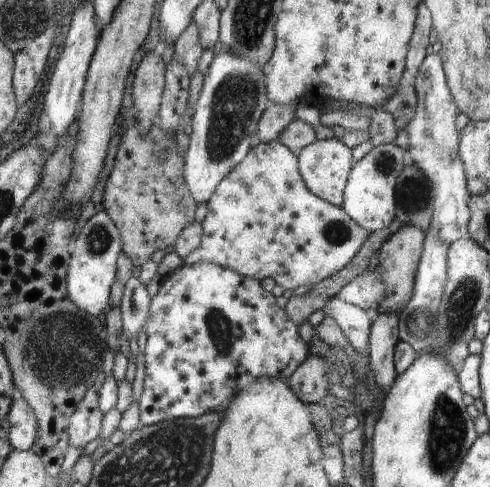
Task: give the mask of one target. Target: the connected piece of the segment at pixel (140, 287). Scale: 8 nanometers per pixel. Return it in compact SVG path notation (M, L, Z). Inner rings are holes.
M138 275L131 276L126 282L121 298L121 317L123 332L129 338L138 335L140 328L144 327L146 317L149 315L150 296L146 286L138 280Z

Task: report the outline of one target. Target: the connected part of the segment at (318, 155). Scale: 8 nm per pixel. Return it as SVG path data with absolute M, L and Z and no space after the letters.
M316 139L308 147L304 147L298 156L299 171L302 173L303 180L307 187L311 189L316 196L328 201L330 204L341 207L343 203L343 192L347 179L350 178L352 170L352 154L350 148L340 139Z

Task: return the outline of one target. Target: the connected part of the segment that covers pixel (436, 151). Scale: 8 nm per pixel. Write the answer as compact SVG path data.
M431 54L425 56L422 61L418 74L416 75L415 91L417 94L417 103L413 108L414 114L407 124L406 130L408 133L409 143L406 150L407 159L425 176L429 178L432 176L432 184L436 184L434 188L430 188L432 214L431 219L426 230L427 235L437 234L448 245L460 240L461 238L468 238L468 226L471 218L470 200L472 191L468 188L467 171L464 168L464 159L460 156L460 139L462 139L463 132L455 124L455 120L464 112L460 112L460 108L452 99L450 89L447 85L445 72L443 69L442 59L440 55Z

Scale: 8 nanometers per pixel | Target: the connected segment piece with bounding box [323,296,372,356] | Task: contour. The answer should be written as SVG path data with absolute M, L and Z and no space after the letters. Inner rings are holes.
M334 296L326 301L323 311L338 324L348 342L363 356L369 354L369 334L372 323L366 311Z

